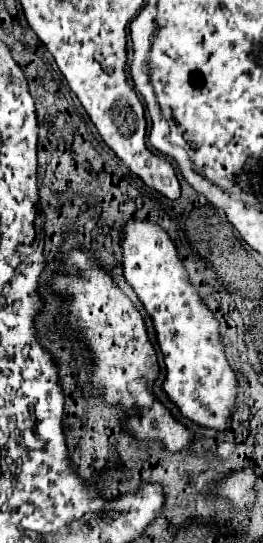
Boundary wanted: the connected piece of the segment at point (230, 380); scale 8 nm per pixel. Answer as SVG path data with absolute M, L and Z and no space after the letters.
M130 220L126 224L122 248L126 282L134 288L156 326L156 338L166 362L164 392L192 422L214 430L226 430L228 416L232 416L234 410L236 376L220 344L218 320L200 302L170 236L160 226Z

